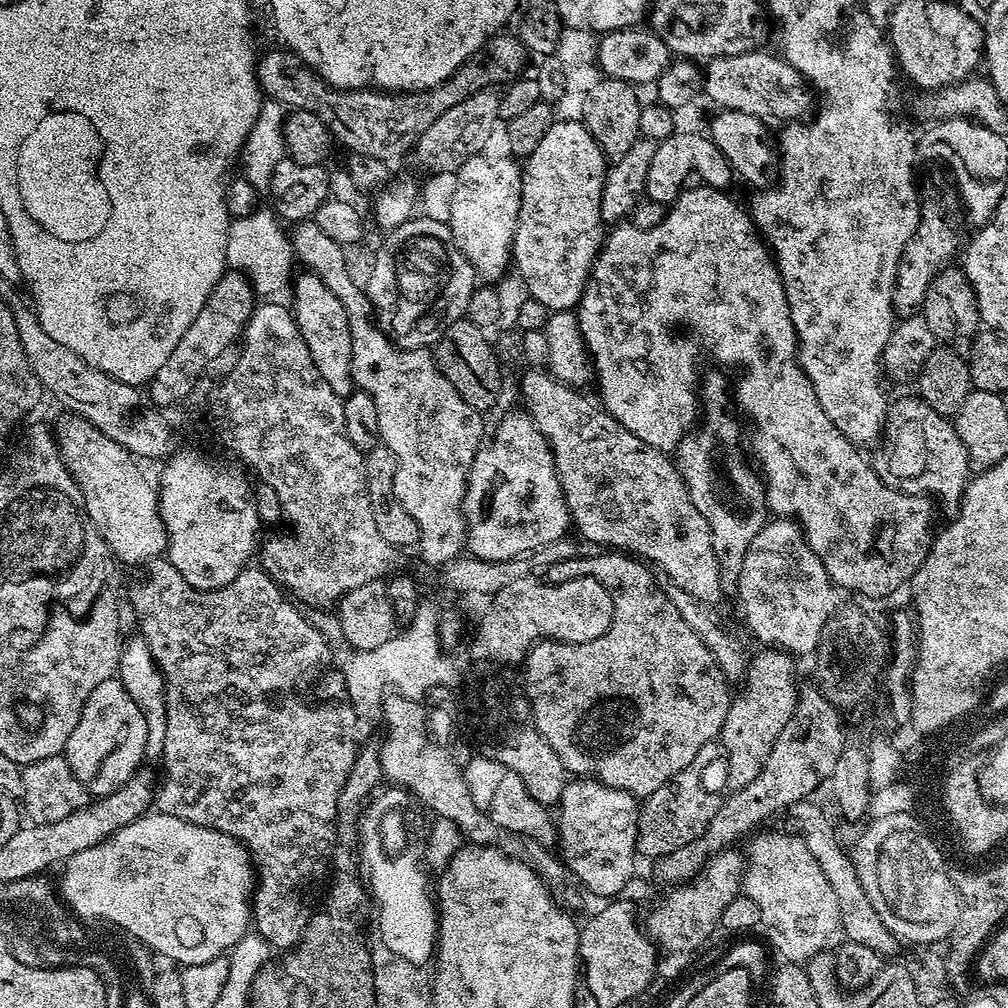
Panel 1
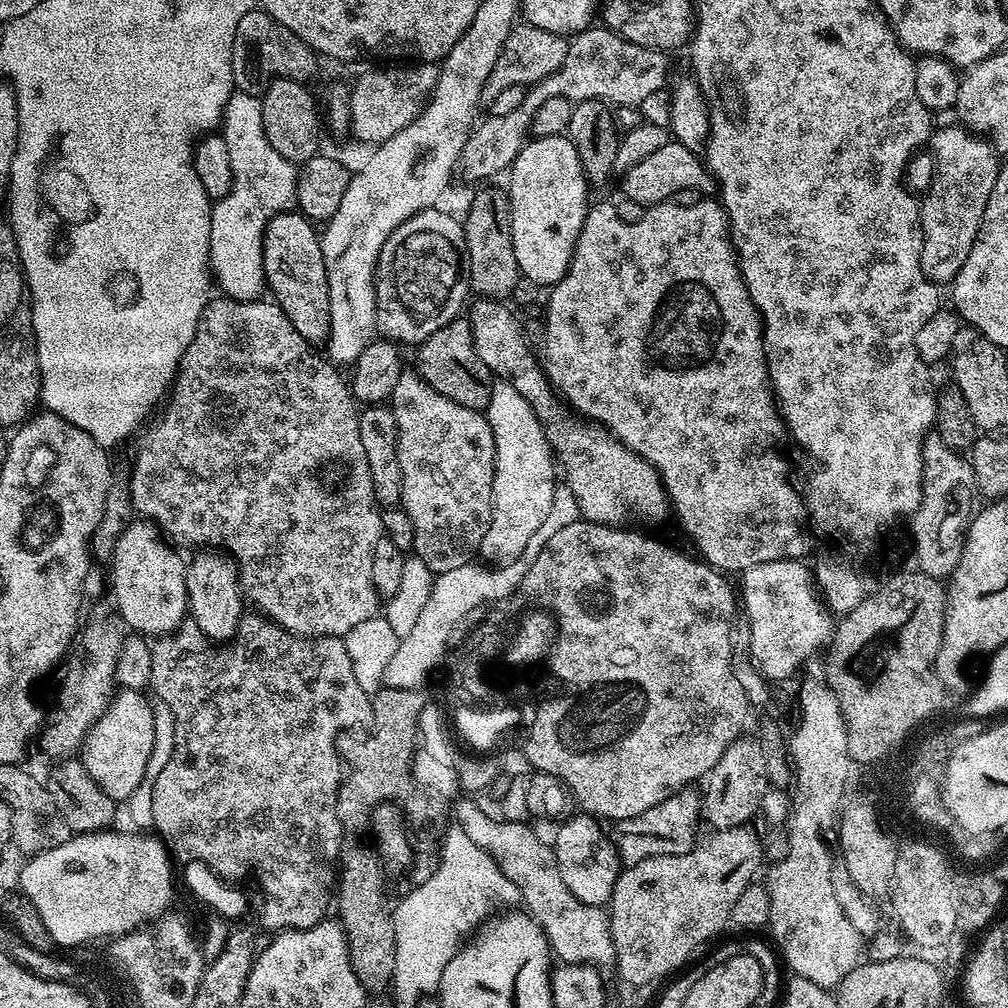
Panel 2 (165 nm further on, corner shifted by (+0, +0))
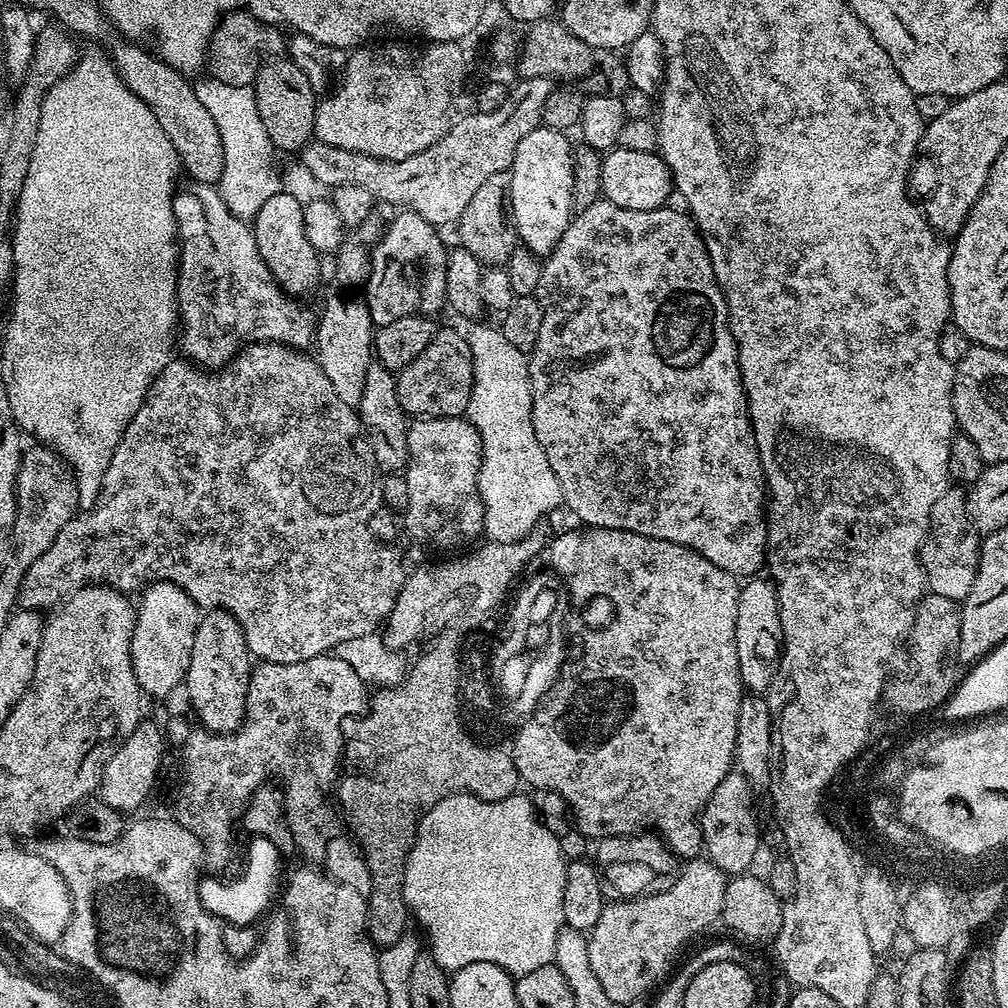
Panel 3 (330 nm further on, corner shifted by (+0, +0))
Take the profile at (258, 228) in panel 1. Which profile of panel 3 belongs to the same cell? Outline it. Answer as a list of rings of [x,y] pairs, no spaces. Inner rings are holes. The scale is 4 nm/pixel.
[[[205,78],[200,83],[197,81],[194,87],[202,105],[206,106],[214,118],[222,138],[225,168],[218,183],[220,197],[226,202],[230,214],[251,222],[256,219],[258,210],[262,210],[264,203],[282,191],[280,172],[272,157],[274,149],[270,134],[266,134],[266,126],[262,126],[262,117],[258,115],[255,89],[246,84],[232,87],[229,83],[211,78]]]

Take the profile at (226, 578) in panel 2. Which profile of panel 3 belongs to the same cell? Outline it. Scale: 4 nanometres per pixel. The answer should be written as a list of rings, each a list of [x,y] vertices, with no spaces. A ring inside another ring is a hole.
[[[205,611],[194,634],[194,650],[188,667],[186,689],[188,688],[188,700],[192,703],[197,718],[200,719],[199,723],[209,732],[233,732],[244,720],[248,682],[253,669],[253,665],[248,664],[248,660],[250,661],[250,653],[242,626],[238,626],[238,622],[228,612]]]

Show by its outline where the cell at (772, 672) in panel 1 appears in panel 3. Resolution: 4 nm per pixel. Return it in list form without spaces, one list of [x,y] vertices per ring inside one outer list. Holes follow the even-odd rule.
[[[731,771],[718,786],[714,786],[714,794],[706,802],[704,811],[700,813],[700,835],[702,848],[707,859],[714,866],[721,868],[729,877],[738,876],[749,871],[748,868],[756,860],[756,851],[762,844],[755,838],[749,807],[754,803],[750,782],[741,772]]]

